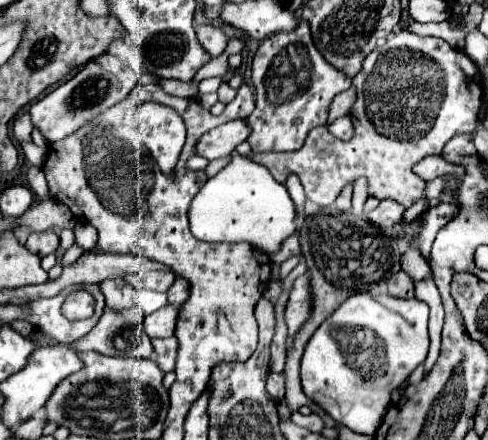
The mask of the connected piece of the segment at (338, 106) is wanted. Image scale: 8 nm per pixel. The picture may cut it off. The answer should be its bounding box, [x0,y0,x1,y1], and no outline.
[327,91,355,125]

